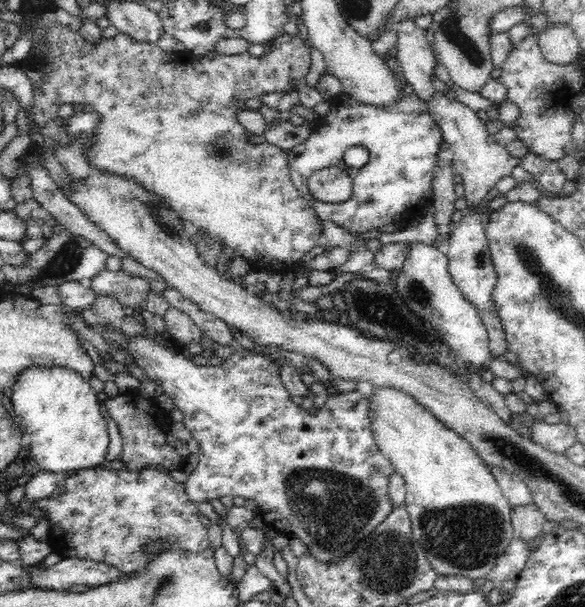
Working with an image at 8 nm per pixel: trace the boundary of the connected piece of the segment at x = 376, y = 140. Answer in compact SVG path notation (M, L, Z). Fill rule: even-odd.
M386 53L382 58L396 78L404 82L400 99L392 104L366 104L358 103L351 95L341 92L331 99L328 115L320 117L312 135L288 152L292 182L297 191L312 204L316 215L357 236L399 220L407 223L422 218L425 207L433 200L434 171L444 143L441 129L428 112L425 101L405 81L400 62ZM356 146L366 148L370 154L370 160L360 169L348 167L344 162L345 151ZM330 167L342 169L352 178L352 197L348 203L318 203L312 196L308 186L310 176Z

